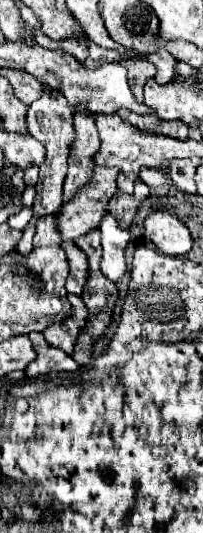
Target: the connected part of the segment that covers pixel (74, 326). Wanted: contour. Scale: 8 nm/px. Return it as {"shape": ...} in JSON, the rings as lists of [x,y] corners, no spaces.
{"shape":[[[69,294],[67,298],[73,306],[73,314],[65,322],[49,326],[49,330],[45,330],[43,336],[51,346],[57,346],[57,348],[65,350],[67,354],[73,354],[75,344],[77,344],[77,336],[87,324],[87,306],[85,306],[83,298],[77,294]]]}

